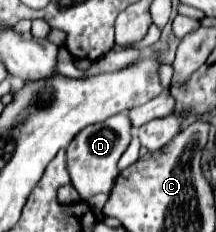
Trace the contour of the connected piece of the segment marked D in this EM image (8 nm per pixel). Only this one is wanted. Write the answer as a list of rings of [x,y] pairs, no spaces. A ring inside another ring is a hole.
[[[118,113],[114,117],[108,117],[102,123],[96,123],[96,125],[90,125],[90,127],[82,129],[72,139],[72,143],[66,149],[66,153],[68,153],[68,171],[70,171],[70,177],[72,177],[72,185],[76,187],[78,195],[82,199],[90,199],[96,193],[110,193],[110,189],[114,187],[116,175],[118,175],[116,163],[132,141],[130,129],[132,129],[132,123],[130,123],[128,115]]]

